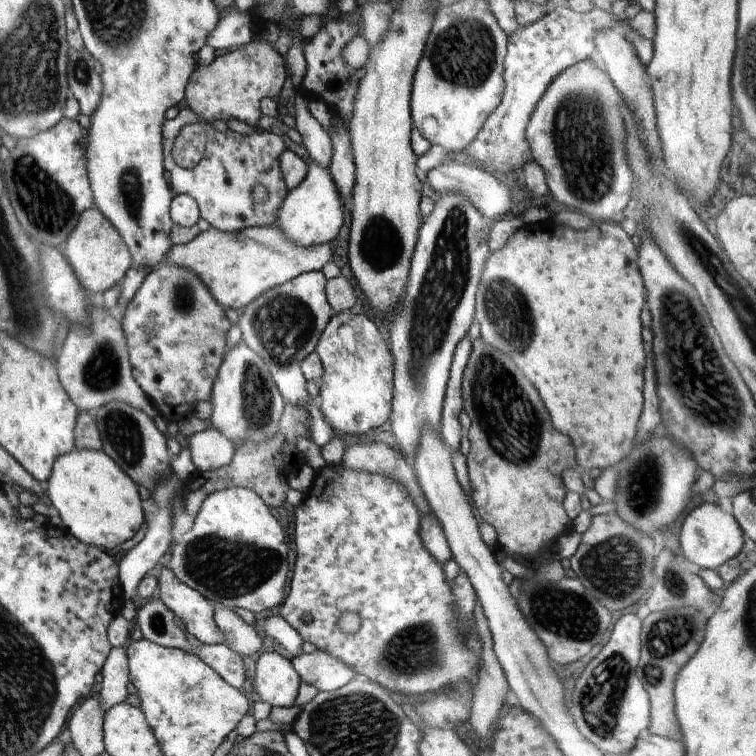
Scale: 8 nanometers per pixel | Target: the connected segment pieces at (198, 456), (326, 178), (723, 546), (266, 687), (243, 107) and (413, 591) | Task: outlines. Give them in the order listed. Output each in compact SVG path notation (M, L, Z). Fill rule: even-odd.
M206 429L190 437L188 450L197 473L216 472L232 462L235 444L218 430Z
M316 162L308 166L303 182L286 192L280 208L276 212L274 226L282 230L284 238L292 240L296 246L320 246L330 244L344 224L344 202L336 188L330 171Z
M714 503L701 504L684 519L679 534L679 543L684 556L701 569L717 569L730 558L737 556L744 546L744 534L732 514L724 512Z
M276 651L263 653L257 658L254 680L260 700L270 707L294 705L301 680L288 658Z
M252 40L238 50L214 57L208 66L194 69L186 86L188 108L200 116L204 124L229 125L233 121L245 122L258 128L263 98L277 99L284 82L289 77L287 62L268 40Z
M344 462L338 466L326 464L314 470L314 474L302 502L295 507L297 556L290 592L281 605L280 616L296 629L304 642L313 643L320 652L338 658L355 674L402 696L440 692L456 682L474 684L480 664L480 640L474 630L474 614L468 622L468 638L460 642L453 584L446 579L443 566L424 548L420 538L421 510L408 492L392 478L354 470ZM345 612L359 616L361 625L356 632L338 630L338 622ZM305 614L312 616L310 622L303 621Z

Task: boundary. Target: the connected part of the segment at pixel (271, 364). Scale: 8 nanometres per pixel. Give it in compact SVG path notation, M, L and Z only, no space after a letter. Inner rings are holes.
M322 271L304 272L292 280L260 294L256 300L252 300L248 306L244 306L238 317L238 326L242 330L242 342L247 344L248 348L252 348L256 354L260 354L260 358L266 362L270 376L272 376L272 380L276 383L276 388L280 391L285 402L300 404L308 410L308 440L320 449L332 442L336 432L328 424L324 414L320 412L317 400L306 391L307 380L303 375L301 364L308 354L316 350L321 334L334 314L332 307L328 304L328 298L326 298L326 282L327 278Z

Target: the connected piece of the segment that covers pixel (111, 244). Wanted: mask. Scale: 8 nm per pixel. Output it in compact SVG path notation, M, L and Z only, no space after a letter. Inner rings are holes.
M97 207L82 212L76 228L70 233L62 250L88 294L106 292L114 284L122 282L126 272L132 267L131 252L123 236Z

